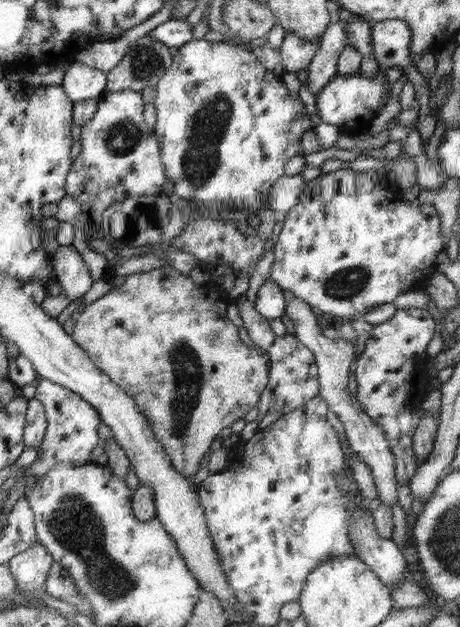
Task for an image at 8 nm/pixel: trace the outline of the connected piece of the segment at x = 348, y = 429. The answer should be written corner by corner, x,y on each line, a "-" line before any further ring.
297,297
285,305
285,315
289,316
294,321
294,326
297,339
313,351
315,361
318,367
318,380
320,383
319,396
327,402
328,409
336,413
339,419
344,424
345,435
353,450
362,460
362,463
366,463
374,477
375,487
378,491
378,499
385,505
390,507
392,511
392,536
390,537
398,546
399,549
406,556
413,554
413,550
409,547
409,541
407,541
407,525
411,521
408,519
403,507
397,502
397,483
394,459
389,448
389,441
385,437
381,426
375,423
365,410
361,407
359,400
355,394
351,394
351,391
347,387
348,376
352,369
354,360
356,359
356,345
340,338
334,340
326,338
323,332
319,330
317,320
318,314
312,311
309,304
301,301

